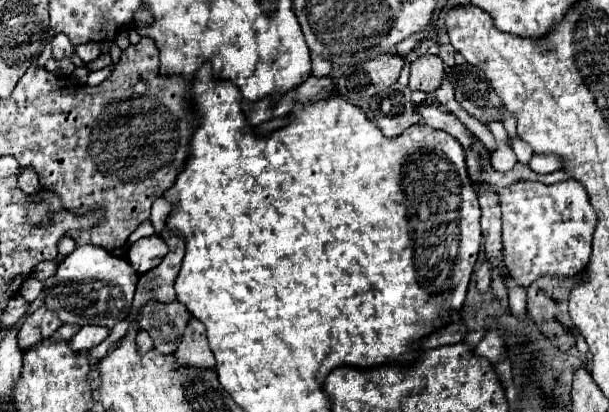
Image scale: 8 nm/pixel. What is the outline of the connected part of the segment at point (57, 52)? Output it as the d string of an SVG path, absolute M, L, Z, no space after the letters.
M54 35L50 45L52 45L52 57L54 59L70 57L74 53L74 45L70 43L70 39L66 39L66 35Z

